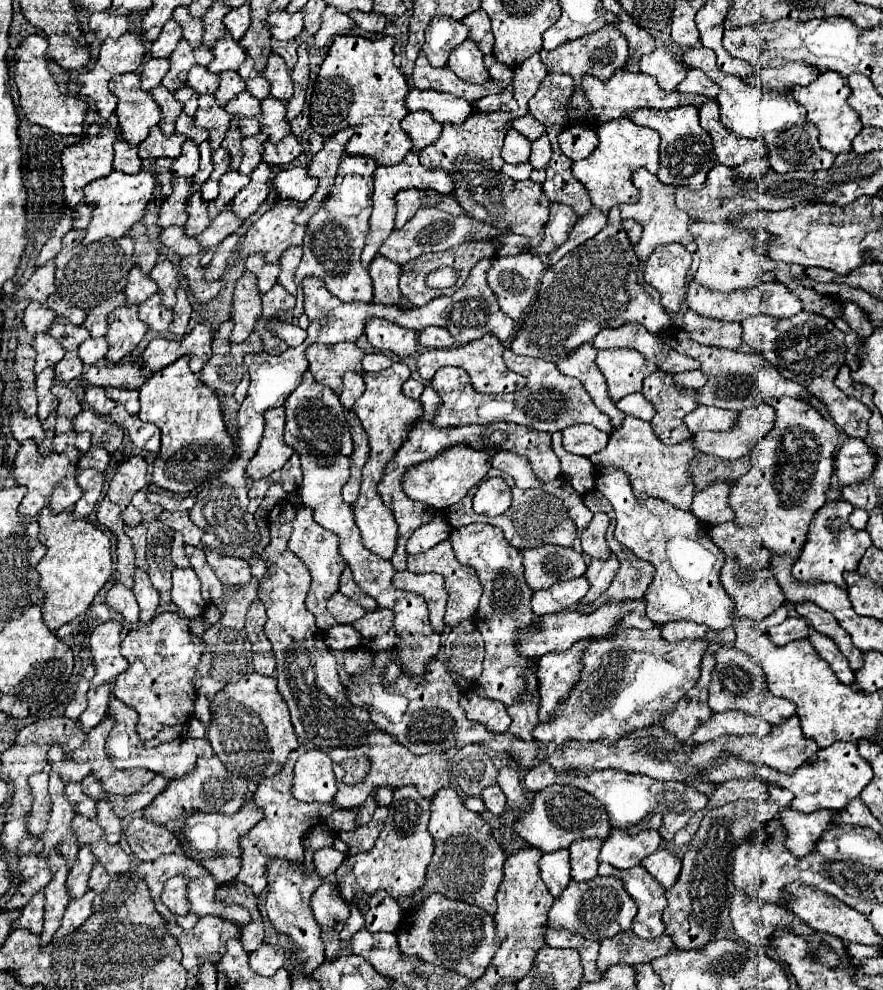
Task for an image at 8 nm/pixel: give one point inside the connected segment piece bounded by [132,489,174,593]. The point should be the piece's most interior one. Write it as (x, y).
(159, 536)

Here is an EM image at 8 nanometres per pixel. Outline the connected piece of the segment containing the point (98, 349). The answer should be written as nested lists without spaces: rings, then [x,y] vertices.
[[[90,337],[78,347],[78,357],[86,367],[90,367],[90,365],[98,365],[104,359],[106,351],[108,351],[108,343],[104,337],[98,337],[98,339]]]

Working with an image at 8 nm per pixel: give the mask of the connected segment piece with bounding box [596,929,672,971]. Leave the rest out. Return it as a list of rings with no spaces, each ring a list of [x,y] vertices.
[[[620,931],[612,939],[604,939],[600,943],[600,953],[596,967],[600,971],[606,971],[610,965],[616,963],[650,963],[656,957],[662,957],[672,949],[672,941],[666,935],[660,935],[656,939],[640,939],[634,931]]]

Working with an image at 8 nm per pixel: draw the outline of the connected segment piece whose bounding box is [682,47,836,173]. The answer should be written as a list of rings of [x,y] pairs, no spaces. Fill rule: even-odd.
[[[692,47],[684,53],[684,63],[690,67],[702,69],[708,79],[720,85],[718,105],[720,105],[720,119],[724,127],[728,127],[734,135],[746,139],[762,139],[770,151],[770,167],[778,173],[788,171],[818,171],[828,169],[834,163],[834,153],[822,149],[818,145],[816,127],[806,119],[806,111],[792,95],[780,95],[776,91],[768,91],[764,87],[746,85],[742,79],[728,75],[718,69],[716,55],[712,49],[706,47]]]

